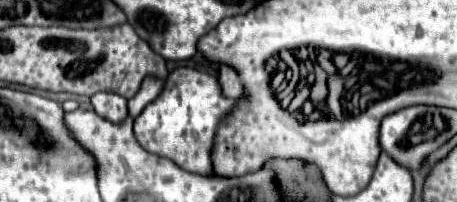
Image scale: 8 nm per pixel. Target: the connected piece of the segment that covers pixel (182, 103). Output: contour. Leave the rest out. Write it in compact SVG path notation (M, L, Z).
M178 67L168 75L164 93L136 117L136 141L146 151L162 155L186 171L212 175L212 145L216 129L232 115L238 101L240 99L230 99L222 93L218 77L192 67Z

